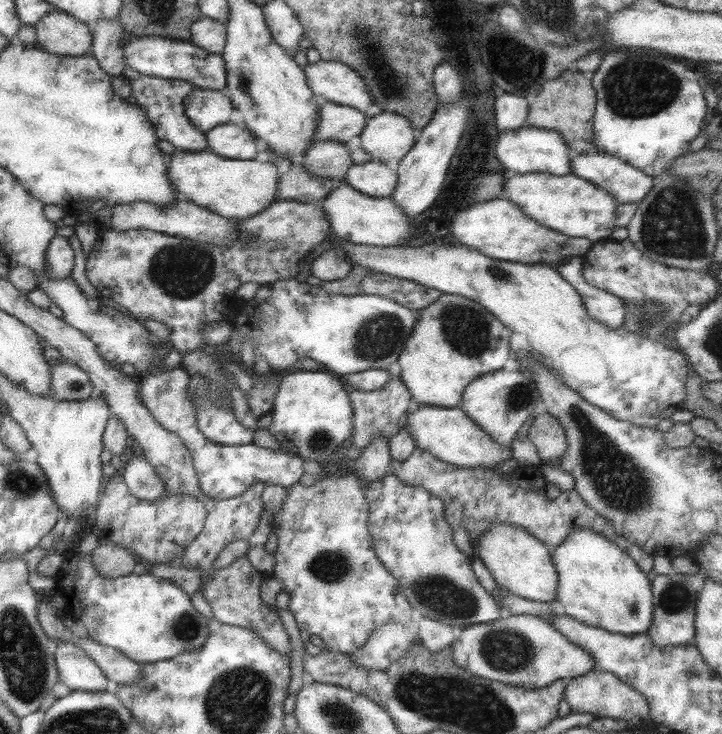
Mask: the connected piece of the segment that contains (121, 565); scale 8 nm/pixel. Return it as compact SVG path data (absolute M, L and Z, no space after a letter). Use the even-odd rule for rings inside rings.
M103 542L90 555L96 570L104 578L130 575L136 566L134 554L114 543Z

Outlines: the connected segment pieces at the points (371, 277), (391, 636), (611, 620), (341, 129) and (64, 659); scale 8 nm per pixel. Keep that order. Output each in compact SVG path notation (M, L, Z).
M358 265L352 267L351 273L342 280L322 283L328 294L382 296L395 300L400 306L418 312L425 306L436 302L441 295L439 290L421 285L412 280L396 278Z
M391 623L372 631L368 642L350 656L350 662L361 667L382 671L394 661L402 658L417 635L410 633L407 626Z
M579 528L552 551L552 562L558 573L556 600L568 616L614 634L639 635L648 630L653 619L653 588L621 546L596 531Z
M327 102L317 112L314 140L346 145L352 138L360 136L367 119L363 112L355 108Z
M57 642L54 651L59 681L71 691L109 691L110 681L100 667L73 642Z

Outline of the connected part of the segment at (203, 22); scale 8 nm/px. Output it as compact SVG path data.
M203 17L194 22L190 28L190 36L190 42L212 54L221 54L226 45L225 25L211 18Z

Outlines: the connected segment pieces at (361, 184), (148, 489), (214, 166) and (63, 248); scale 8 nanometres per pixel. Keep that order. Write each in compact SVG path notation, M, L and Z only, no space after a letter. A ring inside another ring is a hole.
M380 161L352 165L345 180L354 190L374 198L388 198L395 190L397 171Z
M132 456L123 464L121 470L124 482L129 491L141 501L154 502L166 495L164 483L156 475L156 469L142 456Z
M211 150L172 154L167 175L178 198L193 202L218 216L243 219L264 210L274 201L278 184L278 168L272 161L227 159Z
M56 235L47 245L45 257L49 279L70 277L75 256L68 238Z

